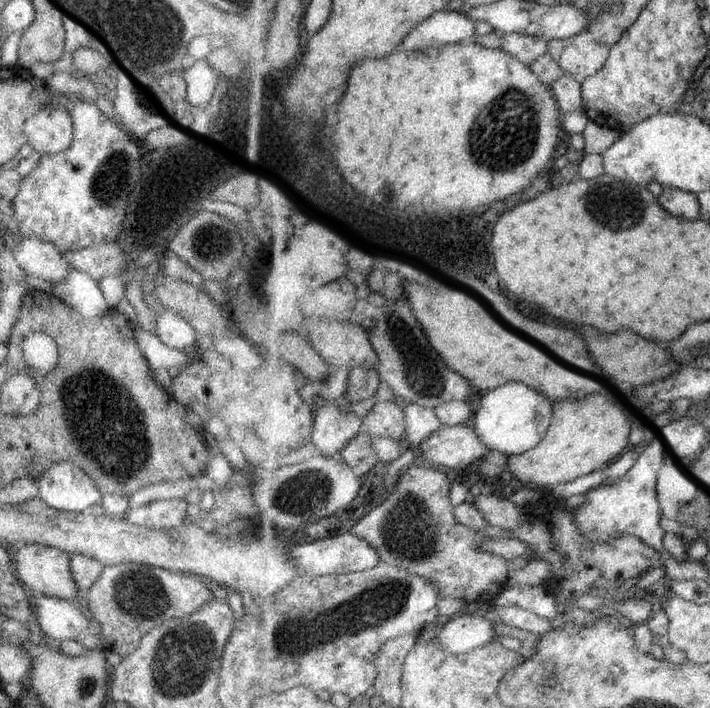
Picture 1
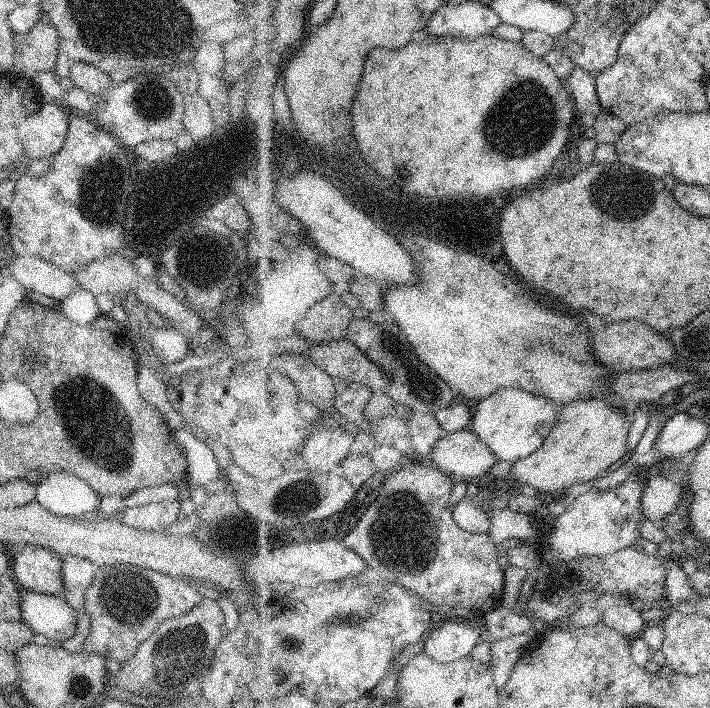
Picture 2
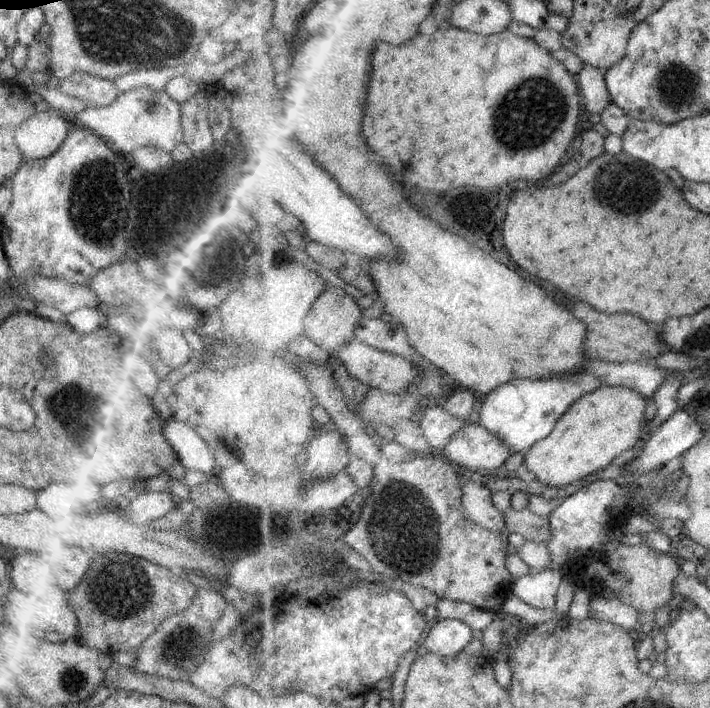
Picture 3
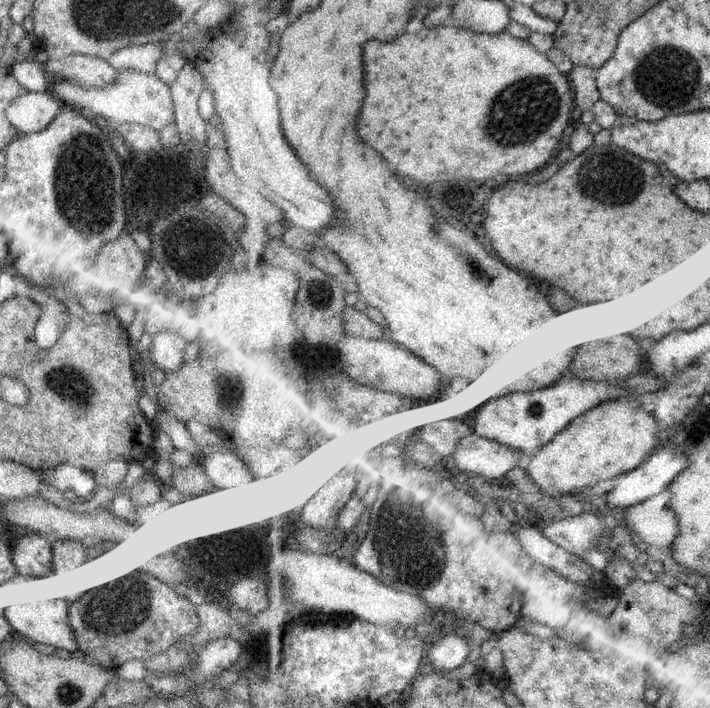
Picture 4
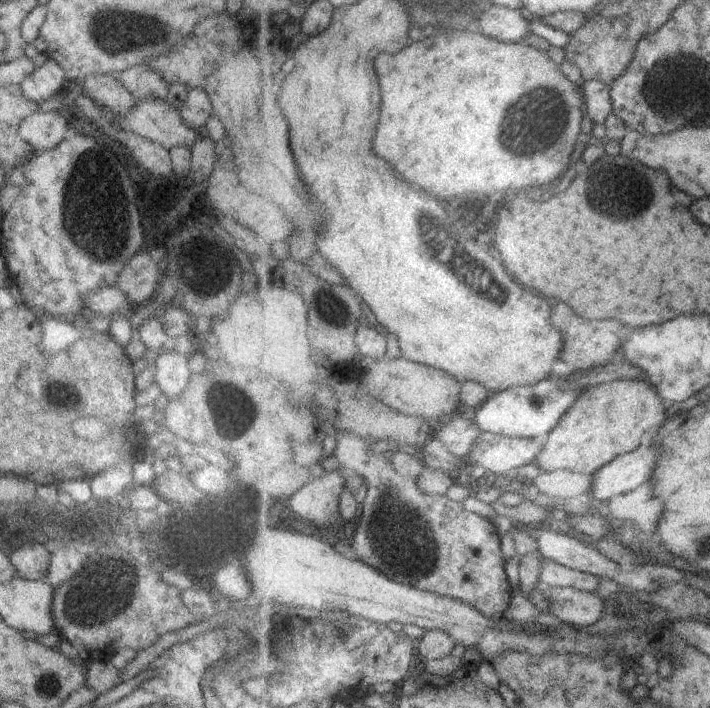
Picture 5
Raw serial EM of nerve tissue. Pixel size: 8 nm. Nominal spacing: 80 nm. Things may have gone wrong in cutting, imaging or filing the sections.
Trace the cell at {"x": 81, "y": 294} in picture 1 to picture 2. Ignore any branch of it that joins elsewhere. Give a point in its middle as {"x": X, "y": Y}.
{"x": 80, "y": 306}

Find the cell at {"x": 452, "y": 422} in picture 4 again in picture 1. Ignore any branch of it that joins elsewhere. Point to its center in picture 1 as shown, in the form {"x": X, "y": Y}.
{"x": 422, "y": 421}

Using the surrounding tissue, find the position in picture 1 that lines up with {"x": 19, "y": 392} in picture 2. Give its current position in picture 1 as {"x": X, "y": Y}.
{"x": 24, "y": 385}

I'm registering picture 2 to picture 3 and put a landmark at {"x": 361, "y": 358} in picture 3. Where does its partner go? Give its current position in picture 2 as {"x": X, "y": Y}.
{"x": 358, "y": 364}

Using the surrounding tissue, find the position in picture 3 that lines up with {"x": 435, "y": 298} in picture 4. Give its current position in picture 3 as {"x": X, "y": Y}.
{"x": 450, "y": 309}

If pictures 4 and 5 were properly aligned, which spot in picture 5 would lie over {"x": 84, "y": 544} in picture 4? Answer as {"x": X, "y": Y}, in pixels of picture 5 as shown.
{"x": 84, "y": 553}

